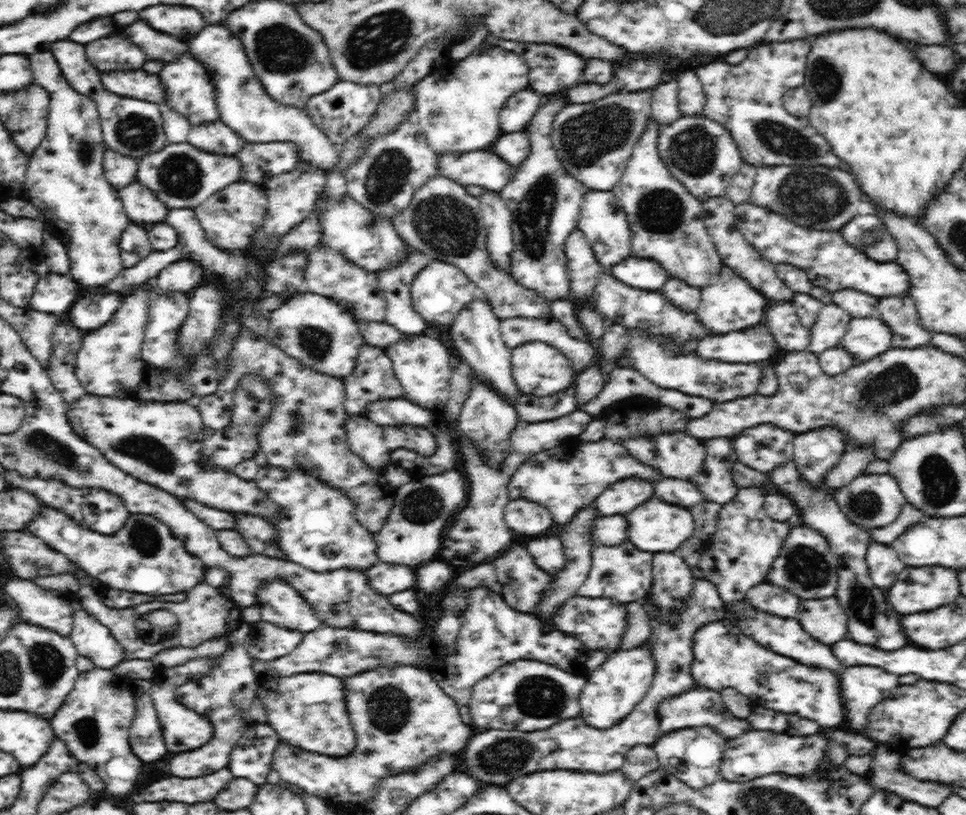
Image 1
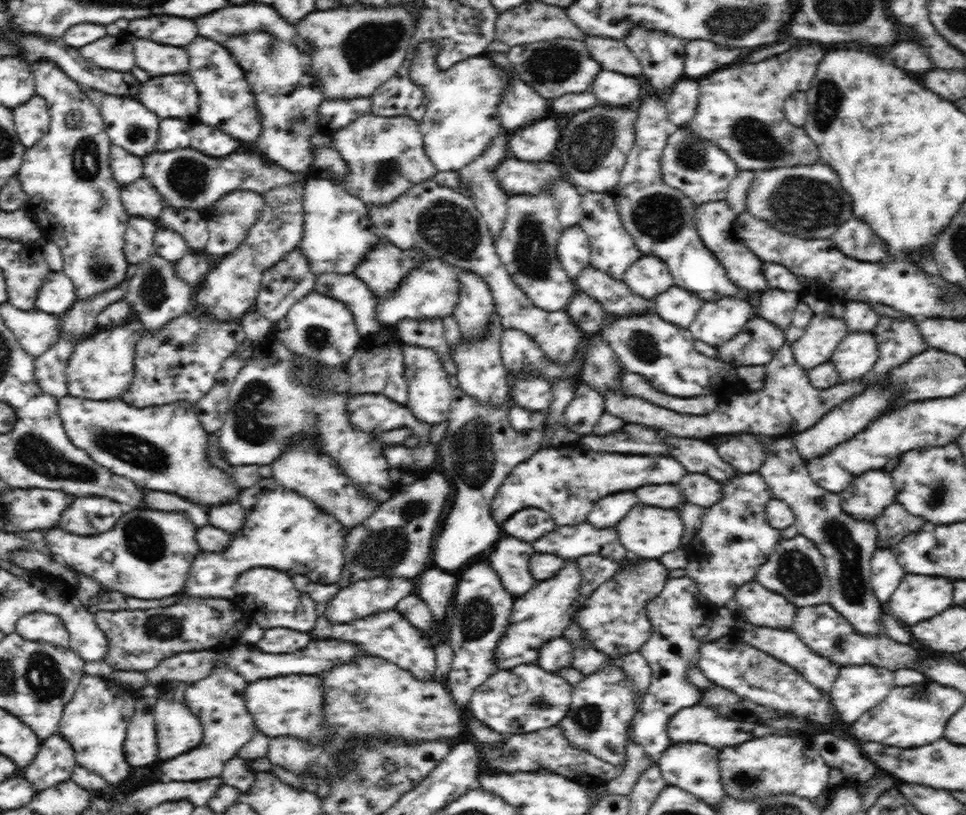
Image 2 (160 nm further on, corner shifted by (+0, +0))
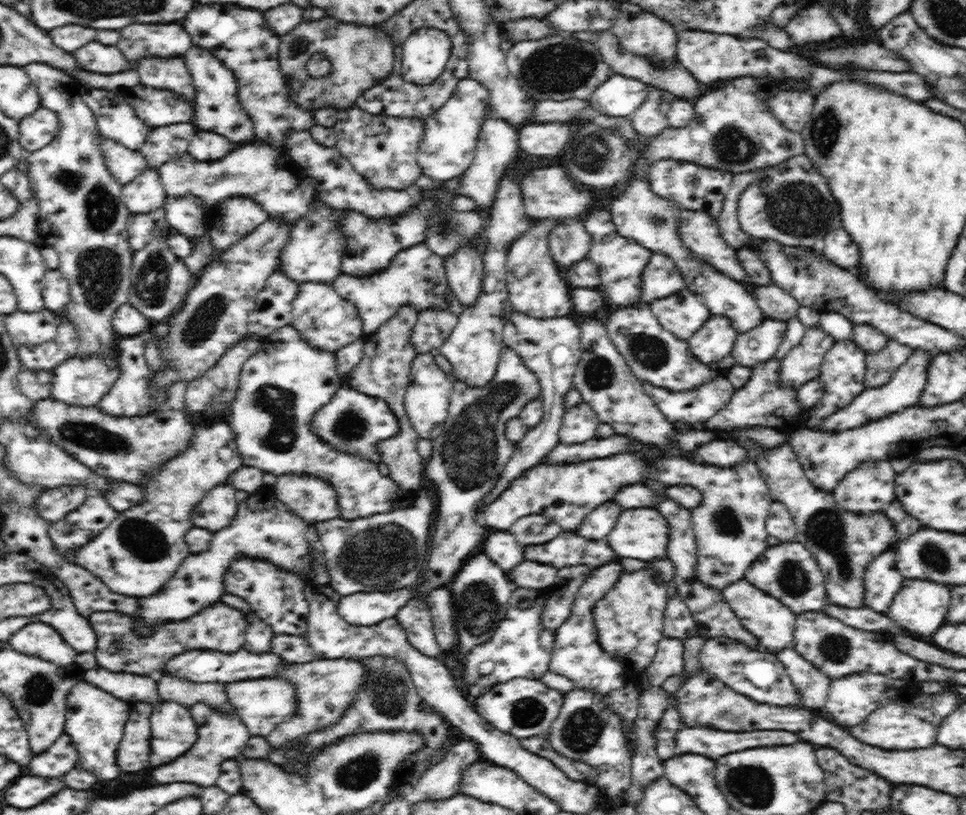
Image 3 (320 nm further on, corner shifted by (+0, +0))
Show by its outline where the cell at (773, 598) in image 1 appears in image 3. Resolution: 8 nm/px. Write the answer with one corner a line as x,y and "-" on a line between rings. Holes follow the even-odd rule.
744,579
729,585
721,592
724,600
740,619
742,626
759,640
762,650
766,648
768,652
774,654
778,650
782,652
782,650
793,646
796,614
783,602
780,602
780,599
764,594
762,590
754,588
751,583

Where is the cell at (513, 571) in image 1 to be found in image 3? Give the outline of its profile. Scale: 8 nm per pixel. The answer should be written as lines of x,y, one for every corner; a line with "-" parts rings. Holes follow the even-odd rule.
509,531
490,534
485,539
484,548
481,548
481,551
504,572
511,571
516,564
524,560
522,546
516,542
516,538

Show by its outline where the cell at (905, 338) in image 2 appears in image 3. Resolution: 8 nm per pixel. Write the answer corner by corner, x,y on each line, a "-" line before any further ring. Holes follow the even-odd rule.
889,339
887,345
878,352
867,354
864,389
875,389
888,384
893,374
914,352
910,345
901,345
898,341

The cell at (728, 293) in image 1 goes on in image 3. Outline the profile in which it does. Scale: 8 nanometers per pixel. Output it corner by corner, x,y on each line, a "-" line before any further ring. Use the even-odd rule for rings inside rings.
714,315
687,340
691,353
704,366
710,366
731,354
736,331
727,316

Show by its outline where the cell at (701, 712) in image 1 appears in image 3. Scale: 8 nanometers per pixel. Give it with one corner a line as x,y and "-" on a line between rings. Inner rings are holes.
681,726
676,735
676,755
699,754
713,761
732,750
748,750
752,746
790,746
798,742
796,734
786,730
752,730
728,732
713,727

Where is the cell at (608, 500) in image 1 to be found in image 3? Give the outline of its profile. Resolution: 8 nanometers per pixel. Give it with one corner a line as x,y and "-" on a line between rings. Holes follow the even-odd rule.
614,501
604,502
588,514
578,528
578,534
584,534
584,538
607,538
618,521
620,512
620,506

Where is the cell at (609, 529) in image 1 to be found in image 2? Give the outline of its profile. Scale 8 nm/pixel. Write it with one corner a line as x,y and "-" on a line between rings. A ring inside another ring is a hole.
584,522
576,526
557,526
544,538
532,542
536,552
554,554
565,562
582,556
604,556
616,563
629,559
630,553
619,542
616,527
598,528

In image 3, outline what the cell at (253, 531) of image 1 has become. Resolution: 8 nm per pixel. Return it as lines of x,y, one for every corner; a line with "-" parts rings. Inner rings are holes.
230,482
208,490
207,496
195,506
196,518
192,518
192,523
196,522
196,528
216,532
230,526
239,509
235,492

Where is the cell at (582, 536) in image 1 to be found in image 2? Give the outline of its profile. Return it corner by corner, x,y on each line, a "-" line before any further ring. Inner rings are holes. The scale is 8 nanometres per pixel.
576,559
565,562
565,567
556,573
554,578
540,582
536,590
528,590
523,597
516,597
512,606
510,624
500,637
495,659
498,660
496,670
508,670
521,664
536,664
538,652
544,643
562,636
562,632
573,622
571,606
579,596
581,576

